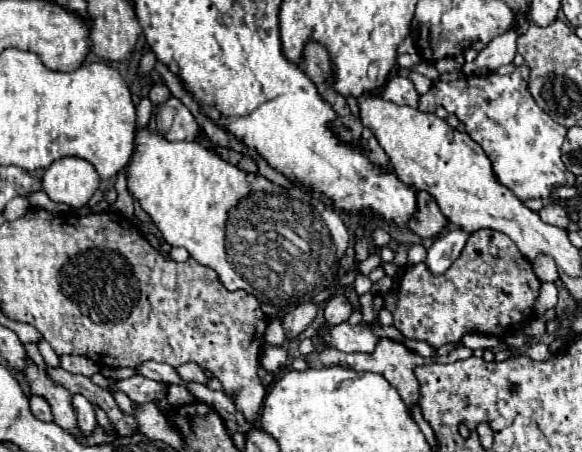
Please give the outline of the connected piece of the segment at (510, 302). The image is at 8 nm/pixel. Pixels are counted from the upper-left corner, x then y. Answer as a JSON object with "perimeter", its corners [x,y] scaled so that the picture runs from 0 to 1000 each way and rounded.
{"perimeter":[[[818,509],[766,606],[746,615],[732,584],[698,588],[677,721],[698,748],[732,752],[749,770],[787,757],[801,735],[869,748],[876,735],[893,730],[893,717],[918,704],[924,646],[928,619],[890,544],[863,513]]]}

